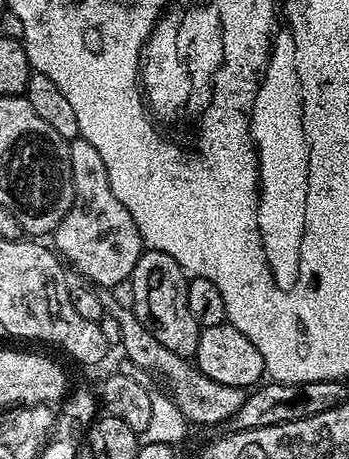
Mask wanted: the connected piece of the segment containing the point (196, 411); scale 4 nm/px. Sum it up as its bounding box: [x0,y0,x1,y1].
[100,293,247,426]

